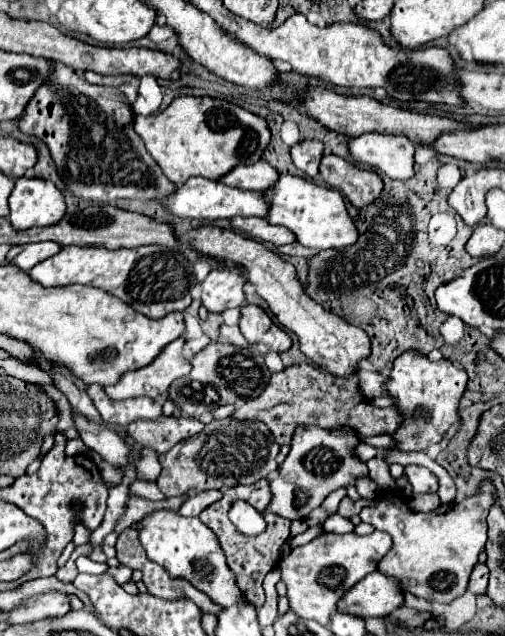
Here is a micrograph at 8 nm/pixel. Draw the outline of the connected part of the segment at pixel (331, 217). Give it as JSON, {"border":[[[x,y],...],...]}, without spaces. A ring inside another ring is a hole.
{"border":[[[280,174],[276,184],[262,192],[264,202],[268,204],[266,220],[270,224],[286,226],[296,234],[296,240],[308,248],[344,248],[356,242],[358,232],[354,230],[354,222],[346,212],[344,198],[340,192],[332,188],[322,188],[312,180]]]}

